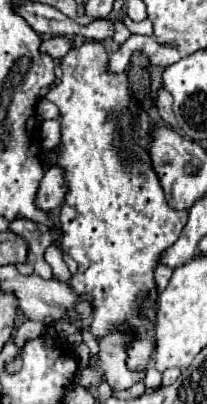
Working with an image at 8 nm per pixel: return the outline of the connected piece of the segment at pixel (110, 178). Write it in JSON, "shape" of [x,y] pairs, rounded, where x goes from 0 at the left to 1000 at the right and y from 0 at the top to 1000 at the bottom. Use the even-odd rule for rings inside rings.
{"shape":[[[420,101],[391,116],[343,121],[343,131],[304,141],[304,191],[227,230],[227,245],[256,250],[295,275],[285,408],[304,408],[333,458],[295,517],[295,616],[382,656],[372,676],[343,686],[343,710],[372,725],[420,720],[449,730],[449,829],[498,834],[546,809],[681,824],[671,839],[614,859],[614,903],[633,913],[710,913],[710,899],[729,894],[729,879],[749,869],[749,775],[652,775],[652,735],[671,720],[749,710],[739,671],[758,661],[758,636],[787,626],[787,616],[826,611],[855,597],[884,557],[903,552],[903,522],[845,522],[797,498],[768,443],[749,438],[710,389],[710,349],[729,349],[729,295],[643,250],[614,186],[536,186],[507,166],[507,116],[469,101]]]}

